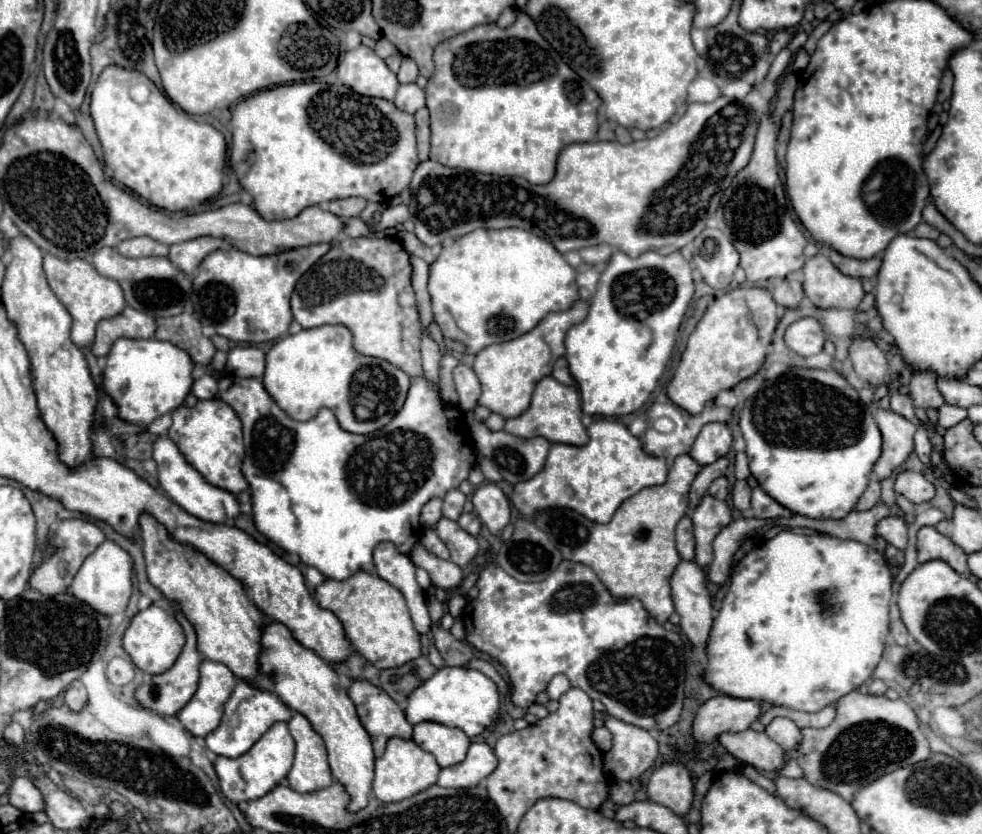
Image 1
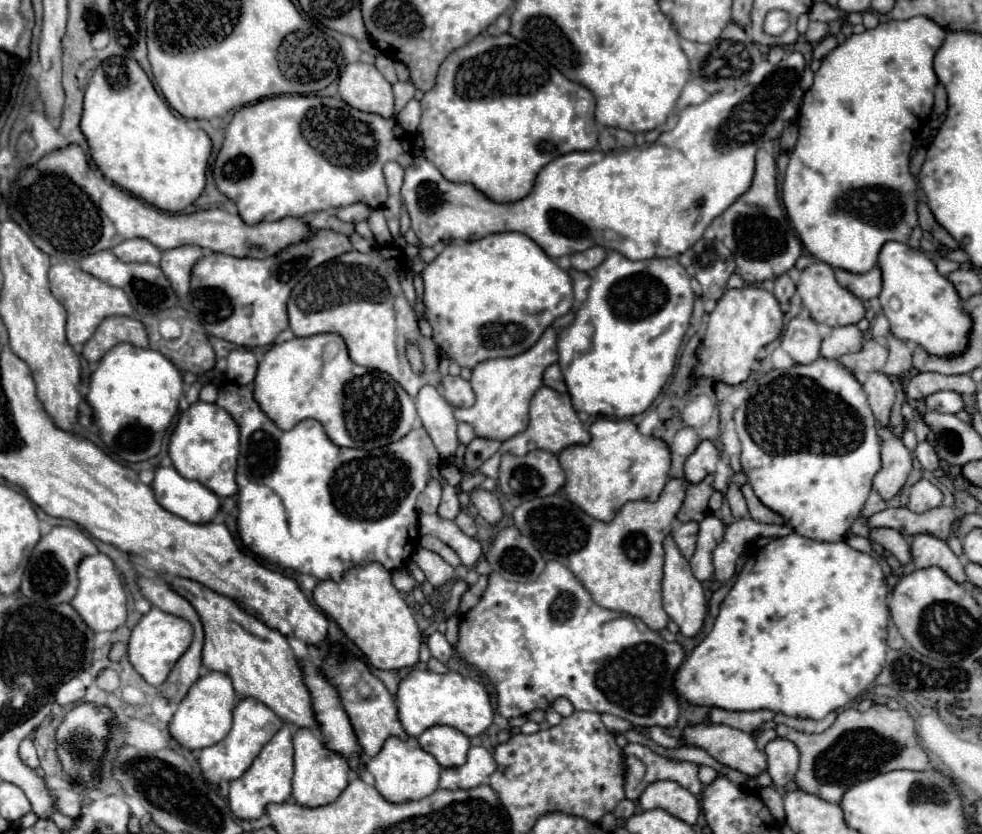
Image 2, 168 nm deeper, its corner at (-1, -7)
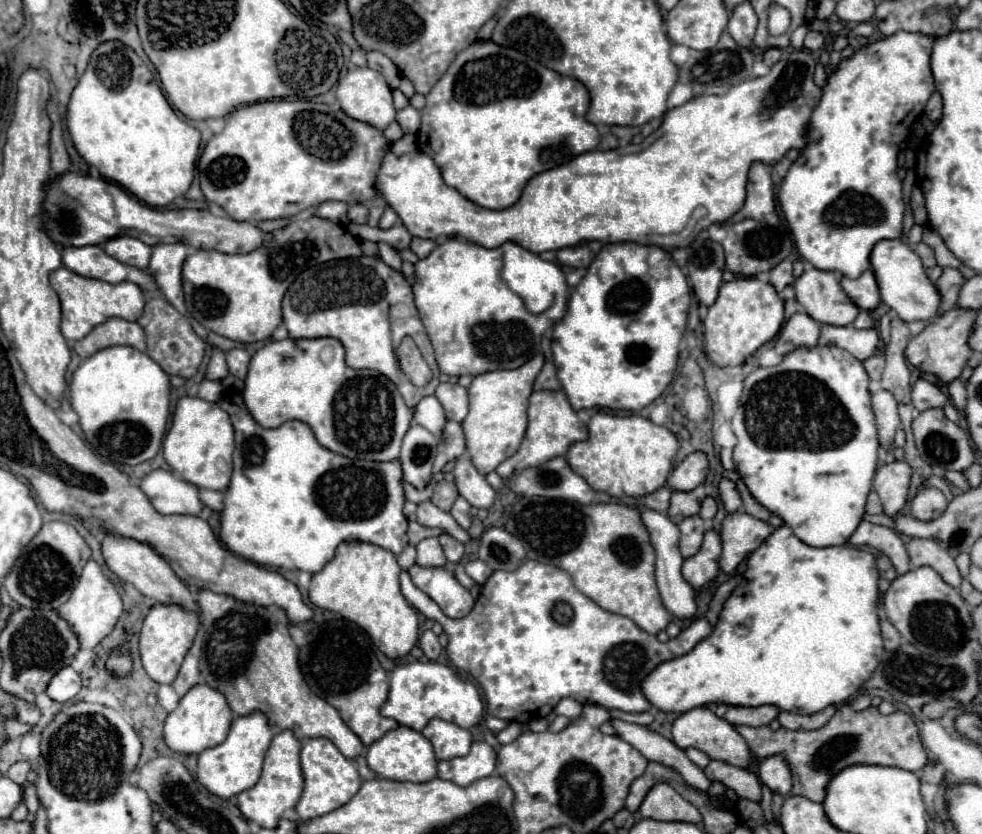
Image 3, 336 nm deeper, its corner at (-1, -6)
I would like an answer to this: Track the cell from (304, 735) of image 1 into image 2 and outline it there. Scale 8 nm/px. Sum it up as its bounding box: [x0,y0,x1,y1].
[293,728,349,808]

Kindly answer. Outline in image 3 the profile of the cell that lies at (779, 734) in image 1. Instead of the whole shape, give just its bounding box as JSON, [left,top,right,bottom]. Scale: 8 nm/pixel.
[759,755,791,797]

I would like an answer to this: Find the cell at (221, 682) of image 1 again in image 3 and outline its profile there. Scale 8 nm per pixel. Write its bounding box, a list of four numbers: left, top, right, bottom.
[163,683,233,753]

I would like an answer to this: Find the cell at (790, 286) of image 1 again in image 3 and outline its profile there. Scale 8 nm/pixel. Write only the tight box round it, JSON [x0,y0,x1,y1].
[769,259,795,293]

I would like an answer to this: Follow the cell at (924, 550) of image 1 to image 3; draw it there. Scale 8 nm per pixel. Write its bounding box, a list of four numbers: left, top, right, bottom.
[907,539,963,587]

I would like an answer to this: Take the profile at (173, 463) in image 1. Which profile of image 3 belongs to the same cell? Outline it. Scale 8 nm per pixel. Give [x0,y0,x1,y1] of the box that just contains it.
[139,469,203,515]

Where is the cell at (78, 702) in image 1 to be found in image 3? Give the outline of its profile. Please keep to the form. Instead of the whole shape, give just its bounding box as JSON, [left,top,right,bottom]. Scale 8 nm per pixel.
[47,667,81,701]

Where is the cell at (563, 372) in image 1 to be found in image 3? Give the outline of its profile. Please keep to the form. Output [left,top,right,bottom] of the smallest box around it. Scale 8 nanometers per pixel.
[535,361,561,391]

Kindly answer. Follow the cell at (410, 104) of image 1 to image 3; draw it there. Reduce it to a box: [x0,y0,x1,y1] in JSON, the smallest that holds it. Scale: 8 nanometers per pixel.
[397,105,421,133]

